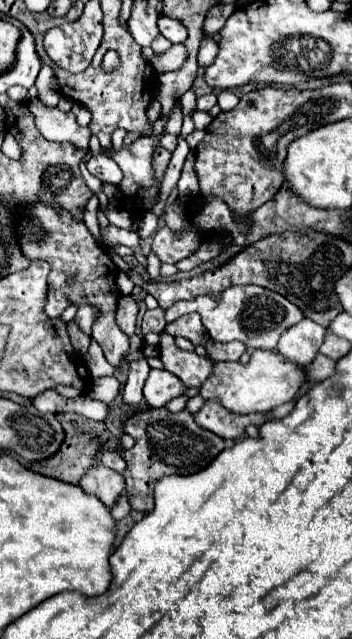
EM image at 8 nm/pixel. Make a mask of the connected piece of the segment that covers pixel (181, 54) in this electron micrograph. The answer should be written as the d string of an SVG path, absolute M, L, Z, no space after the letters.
M179 43L179 45L171 45L171 49L161 55L153 55L151 65L155 67L157 75L163 75L169 71L177 71L183 65L183 61L185 61L185 47Z

